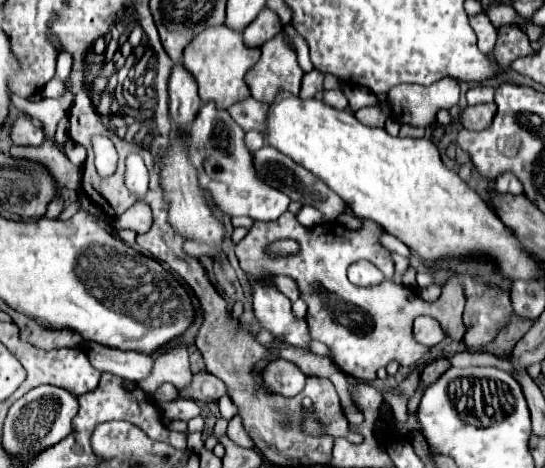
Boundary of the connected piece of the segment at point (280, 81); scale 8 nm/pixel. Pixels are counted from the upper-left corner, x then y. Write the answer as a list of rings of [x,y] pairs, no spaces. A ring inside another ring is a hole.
[[[279,33],[261,47],[261,59],[245,75],[245,83],[253,99],[271,103],[279,91],[299,95],[301,77],[303,71],[297,65],[297,53],[285,45],[283,35]]]

